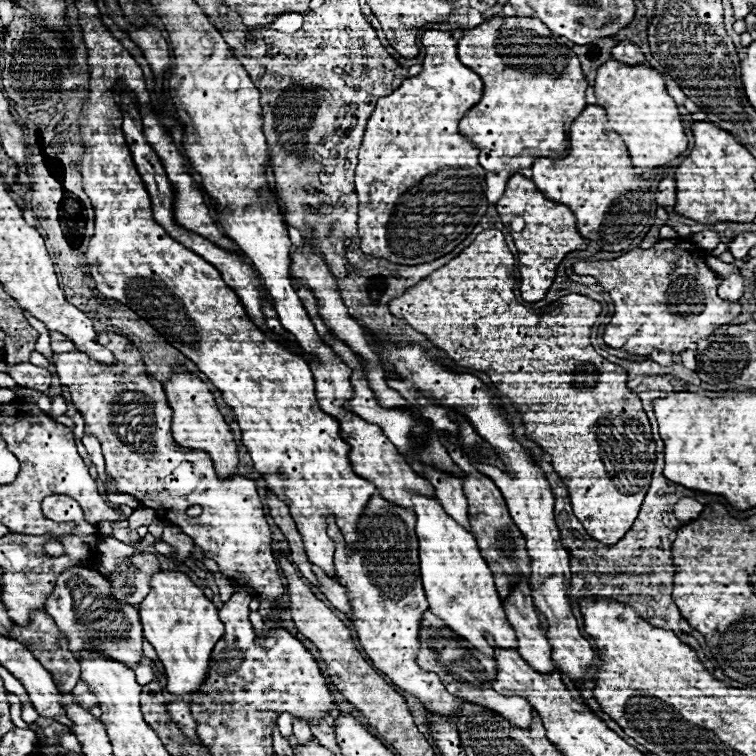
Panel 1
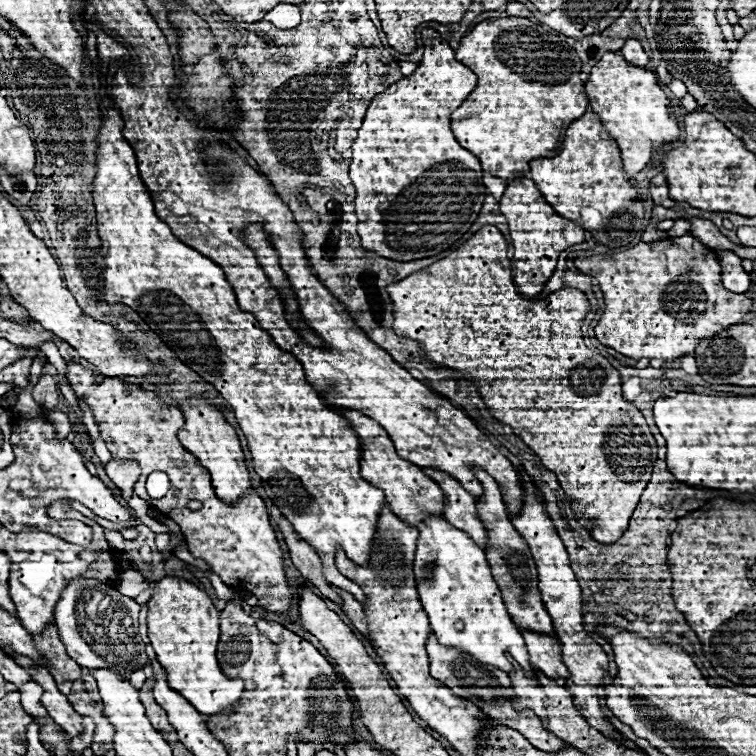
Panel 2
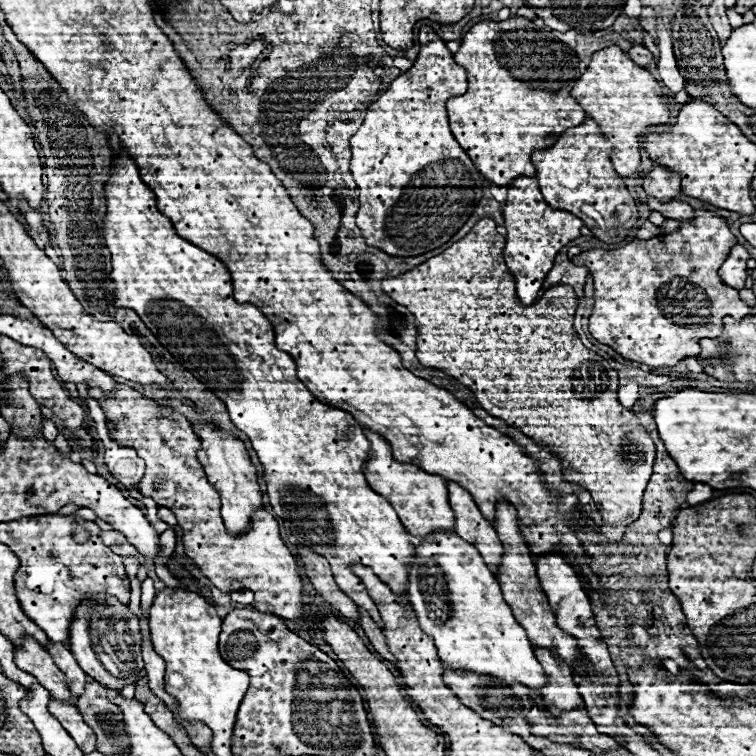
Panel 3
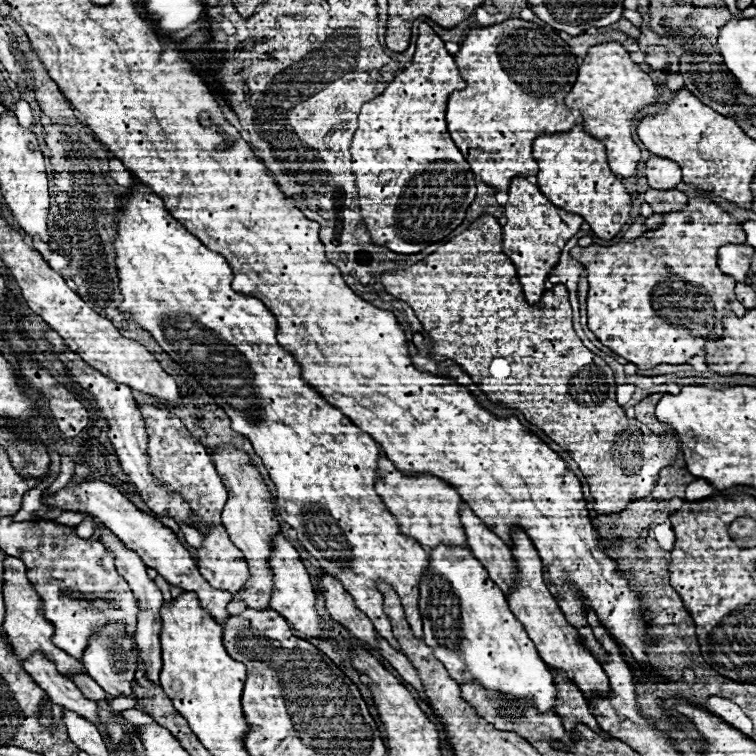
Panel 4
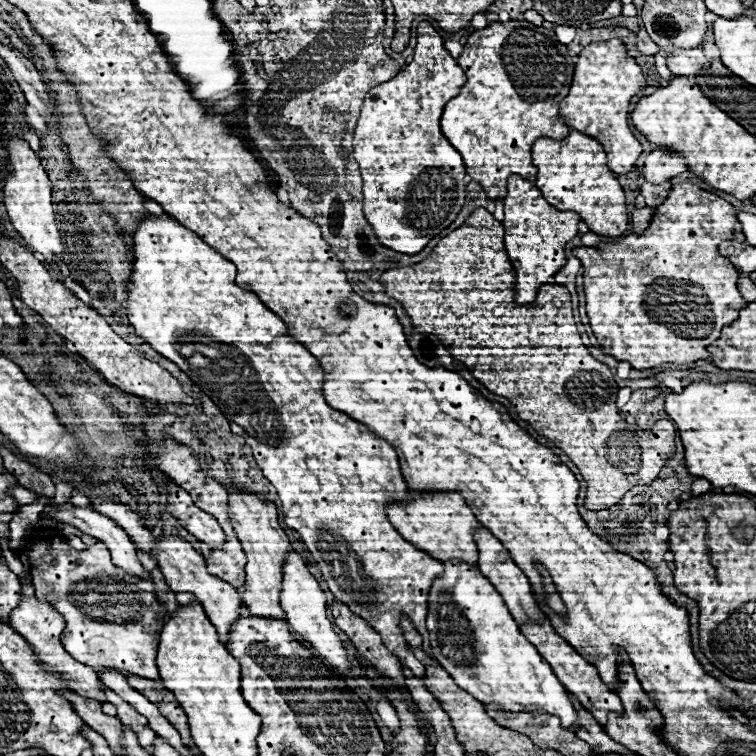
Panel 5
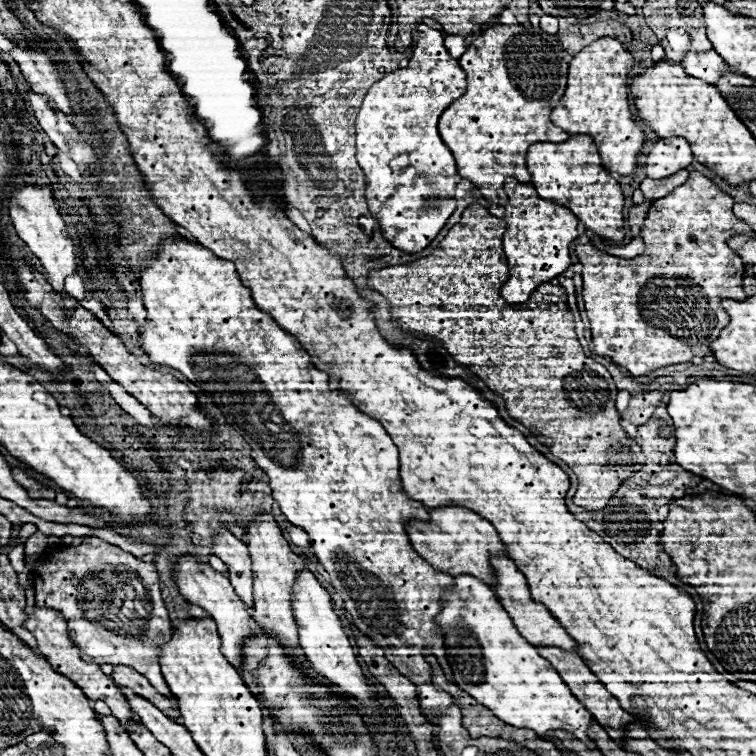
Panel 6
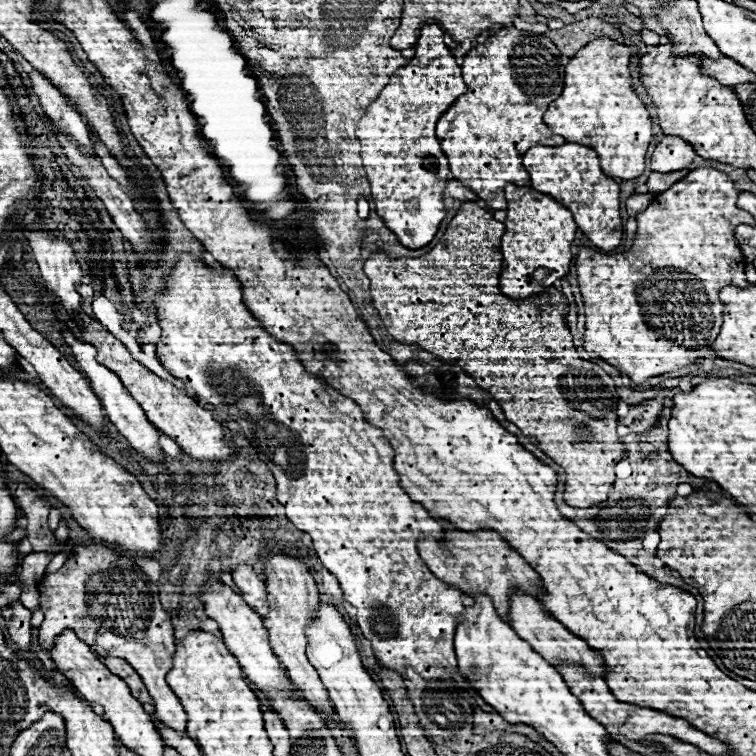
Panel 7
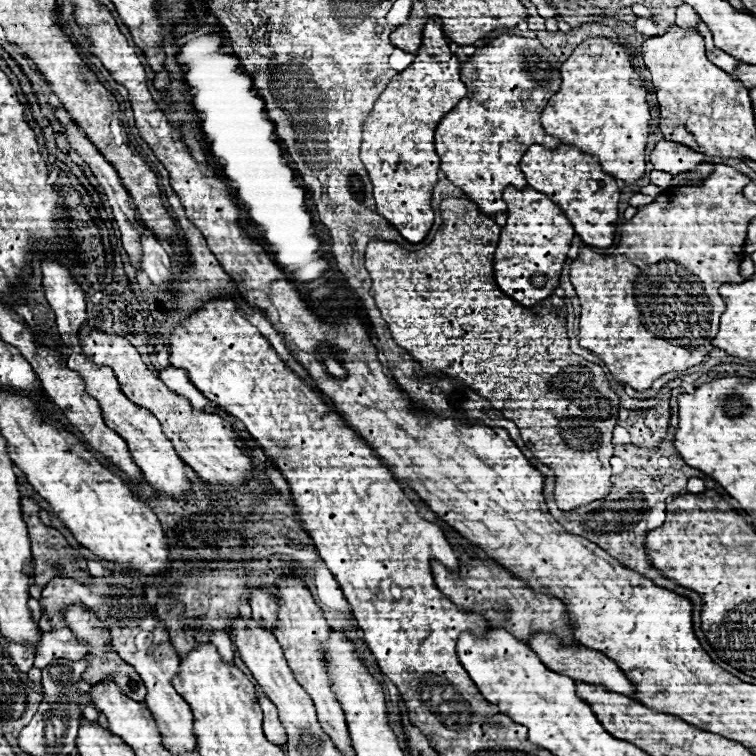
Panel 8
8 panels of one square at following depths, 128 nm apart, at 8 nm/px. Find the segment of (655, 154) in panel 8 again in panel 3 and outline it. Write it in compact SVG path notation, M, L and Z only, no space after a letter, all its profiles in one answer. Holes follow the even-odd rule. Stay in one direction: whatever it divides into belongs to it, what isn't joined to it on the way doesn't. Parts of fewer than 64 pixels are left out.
M654 166L646 174L642 186L648 192L648 196L668 202L680 194L680 176L666 166Z

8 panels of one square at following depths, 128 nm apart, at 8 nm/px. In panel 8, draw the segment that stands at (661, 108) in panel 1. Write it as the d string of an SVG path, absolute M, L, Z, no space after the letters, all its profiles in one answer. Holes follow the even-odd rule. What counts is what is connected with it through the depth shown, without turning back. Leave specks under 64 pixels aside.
M588 38L562 64L560 74L560 90L548 100L542 112L546 134L560 138L560 144L598 156L602 170L618 180L628 184L640 180L644 176L650 110L646 90L630 64L626 48L608 38Z

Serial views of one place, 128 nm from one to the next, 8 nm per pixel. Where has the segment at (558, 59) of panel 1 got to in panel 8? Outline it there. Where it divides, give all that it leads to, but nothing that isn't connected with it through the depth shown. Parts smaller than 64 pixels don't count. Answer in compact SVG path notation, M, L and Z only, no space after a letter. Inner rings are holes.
M498 36L462 62L460 78L468 94L440 120L434 144L446 178L460 188L480 212L506 212L502 190L506 186L526 188L520 158L532 144L542 144L544 148L560 146L560 140L548 136L540 124L542 110L560 88L560 64L562 62L538 40L524 40L520 36Z

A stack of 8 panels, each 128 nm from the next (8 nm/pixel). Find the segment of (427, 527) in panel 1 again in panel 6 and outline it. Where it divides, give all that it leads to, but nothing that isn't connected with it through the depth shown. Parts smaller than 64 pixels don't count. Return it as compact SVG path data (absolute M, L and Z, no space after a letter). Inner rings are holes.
M456 576L454 584L456 588L442 600L438 622L444 630L444 644L450 650L448 662L456 684L478 686L462 690L510 726L530 728L538 736L546 736L552 730L566 730L572 734L582 730L580 742L596 748L586 736L592 714L572 696L568 686L562 684L558 672L538 654L538 648L520 636L492 588L480 584L480 580L472 580L472 576Z

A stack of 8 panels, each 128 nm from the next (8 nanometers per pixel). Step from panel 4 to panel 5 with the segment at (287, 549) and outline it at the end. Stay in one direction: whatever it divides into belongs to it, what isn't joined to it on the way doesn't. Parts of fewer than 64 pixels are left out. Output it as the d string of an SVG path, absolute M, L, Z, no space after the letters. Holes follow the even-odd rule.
M290 552L282 574L284 574L284 588L282 588L282 594L280 594L280 606L284 608L290 626L294 628L294 632L306 636L306 642L330 664L330 668L334 672L348 674L350 672L350 660L346 656L348 652L346 652L344 642L340 640L340 636L332 630L332 622L328 620L326 594L322 592L320 584L310 574L310 570L304 564L304 560L300 558L300 554Z

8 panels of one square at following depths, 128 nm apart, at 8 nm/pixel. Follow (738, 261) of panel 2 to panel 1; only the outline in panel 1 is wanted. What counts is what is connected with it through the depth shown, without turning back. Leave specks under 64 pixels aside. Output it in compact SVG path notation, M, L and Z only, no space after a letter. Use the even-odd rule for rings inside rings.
M744 278L740 280L722 280L720 284L720 298L724 300L738 300L744 292Z

